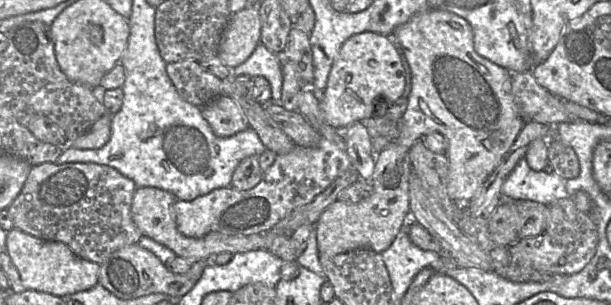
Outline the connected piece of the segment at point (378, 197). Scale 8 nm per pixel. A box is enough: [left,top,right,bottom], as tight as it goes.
[315,143,412,257]

